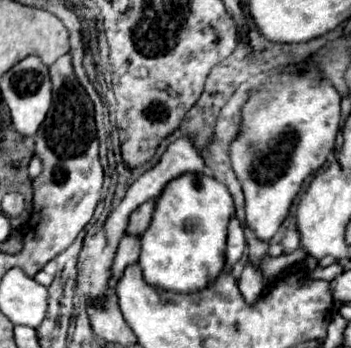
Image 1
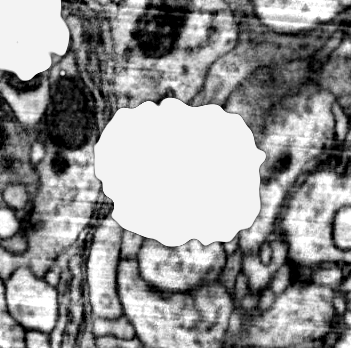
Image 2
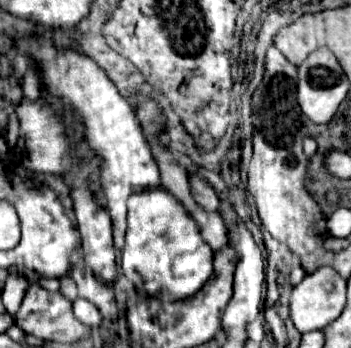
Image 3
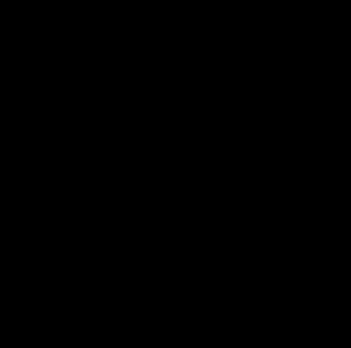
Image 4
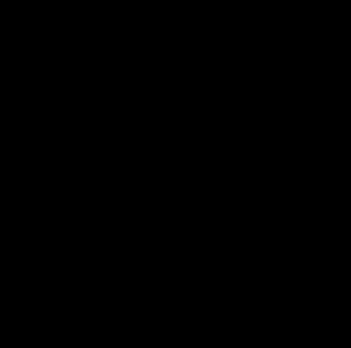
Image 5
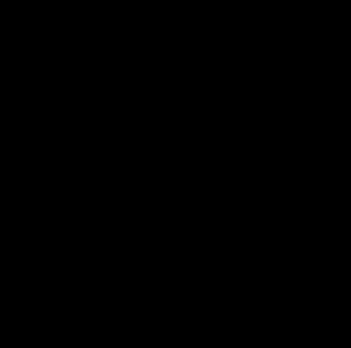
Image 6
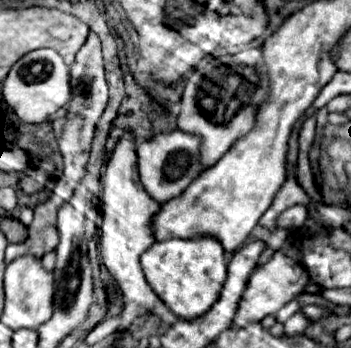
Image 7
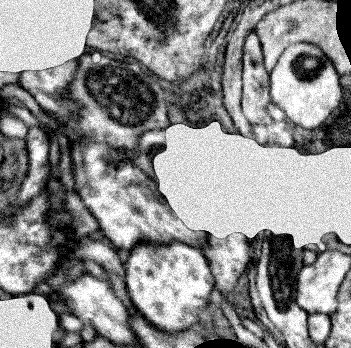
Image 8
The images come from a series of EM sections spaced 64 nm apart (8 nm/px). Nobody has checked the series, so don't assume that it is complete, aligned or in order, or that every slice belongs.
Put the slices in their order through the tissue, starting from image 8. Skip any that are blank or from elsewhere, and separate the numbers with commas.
8, 7, 3, 2, 1

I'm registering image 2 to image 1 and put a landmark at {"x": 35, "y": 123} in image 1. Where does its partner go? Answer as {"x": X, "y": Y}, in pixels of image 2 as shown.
{"x": 33, "y": 117}

